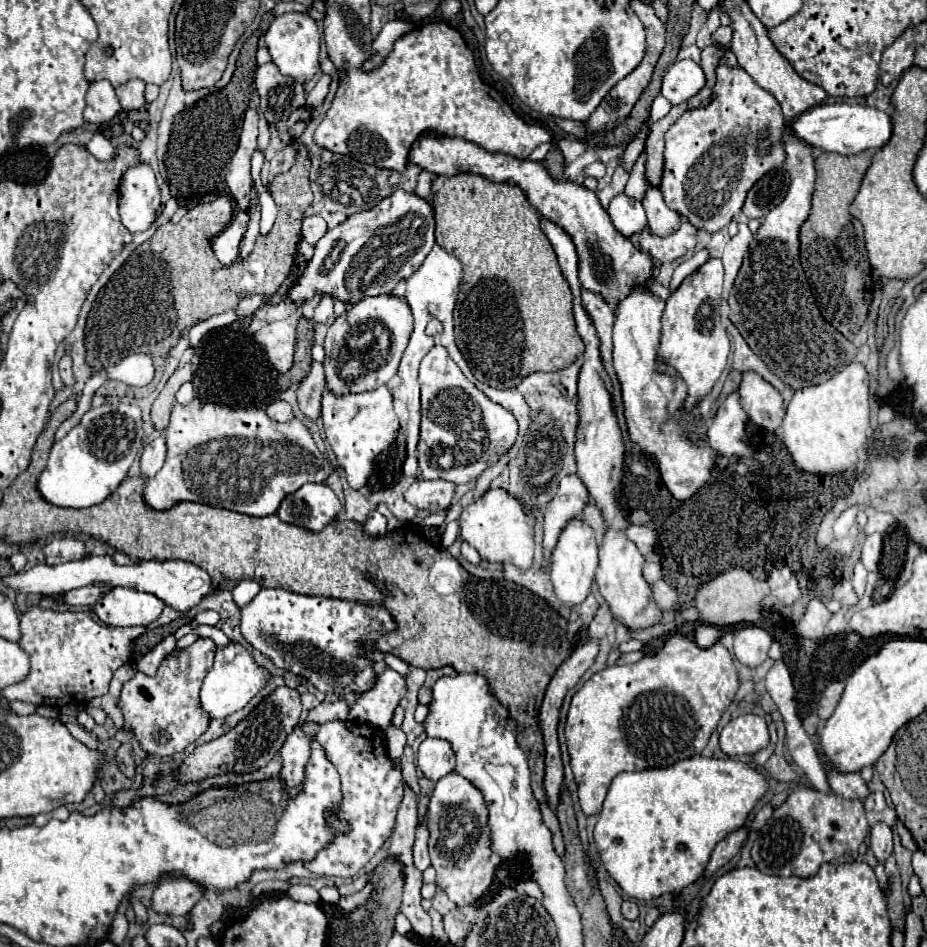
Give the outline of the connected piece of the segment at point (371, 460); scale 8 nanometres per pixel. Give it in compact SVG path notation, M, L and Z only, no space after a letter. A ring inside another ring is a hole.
M382 385L374 391L346 393L346 395L336 395L326 389L322 397L322 421L324 431L328 435L328 443L336 453L338 467L344 469L346 473L348 485L352 489L362 489L374 471L378 455L390 451L398 437L400 423L394 413L392 395L388 387Z

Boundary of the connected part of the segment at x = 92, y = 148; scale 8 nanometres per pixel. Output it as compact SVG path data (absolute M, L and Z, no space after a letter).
M94 133L92 135L92 139L88 141L88 145L86 145L86 149L96 157L96 159L100 159L100 161L110 161L112 157L114 157L114 145L102 135L102 133Z

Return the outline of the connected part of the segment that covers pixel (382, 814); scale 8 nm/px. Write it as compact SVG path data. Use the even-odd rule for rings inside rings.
M354 721L324 723L316 733L316 739L322 743L326 757L336 765L340 773L344 799L338 815L340 819L352 823L352 831L348 835L338 835L334 843L316 855L316 859L304 865L316 875L354 877L382 847L394 829L396 811L404 795L402 775L386 755L384 735L370 725Z

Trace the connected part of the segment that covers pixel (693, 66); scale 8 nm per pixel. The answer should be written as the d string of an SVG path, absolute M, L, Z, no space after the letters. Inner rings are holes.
M692 59L676 61L662 79L662 95L674 103L680 105L694 97L702 87L706 85L706 75L698 63Z

